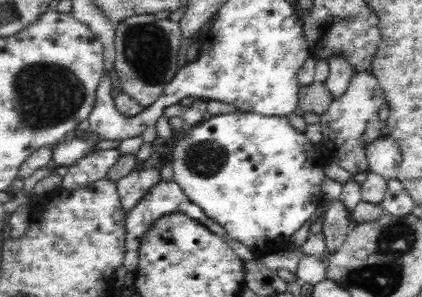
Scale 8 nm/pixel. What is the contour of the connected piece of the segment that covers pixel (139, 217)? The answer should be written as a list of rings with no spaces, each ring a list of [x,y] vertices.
[[[162,179],[155,185],[150,193],[147,193],[127,214],[125,214],[125,256],[123,265],[129,272],[134,272],[139,265],[139,244],[142,241],[143,234],[147,232],[159,220],[159,218],[171,213],[183,213],[191,219],[199,221],[205,225],[212,233],[218,234],[224,241],[231,243],[230,237],[221,225],[218,225],[213,219],[210,219],[204,210],[200,209],[188,196],[180,189],[174,180],[166,182]]]

